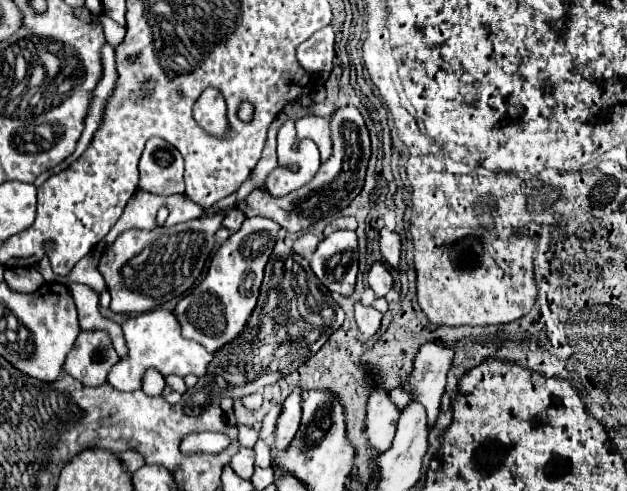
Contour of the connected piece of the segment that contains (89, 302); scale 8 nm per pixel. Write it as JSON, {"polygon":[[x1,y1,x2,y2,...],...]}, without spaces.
{"polygon":[[74,283,70,285,70,293,72,293,76,309,78,309,80,329,82,331,104,331,106,335,110,335,112,345,116,347,116,353,120,357,124,357,126,345,124,345,124,337,122,337,122,327,100,313,98,293,94,293,86,285,74,285]]}

